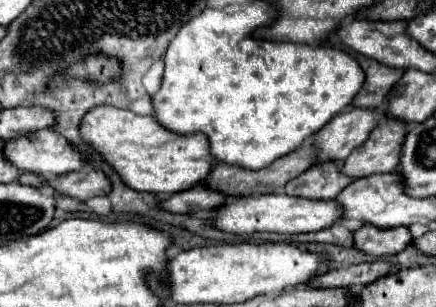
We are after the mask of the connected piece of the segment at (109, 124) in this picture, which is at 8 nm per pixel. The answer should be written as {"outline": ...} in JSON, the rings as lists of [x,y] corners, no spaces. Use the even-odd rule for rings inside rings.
{"outline":[[[98,106],[90,110],[82,120],[82,138],[98,150],[120,172],[122,180],[140,192],[176,194],[192,188],[208,178],[212,172],[212,154],[208,154],[208,138],[204,134],[182,136],[164,128],[152,116],[140,116],[132,110],[114,106]]]}

